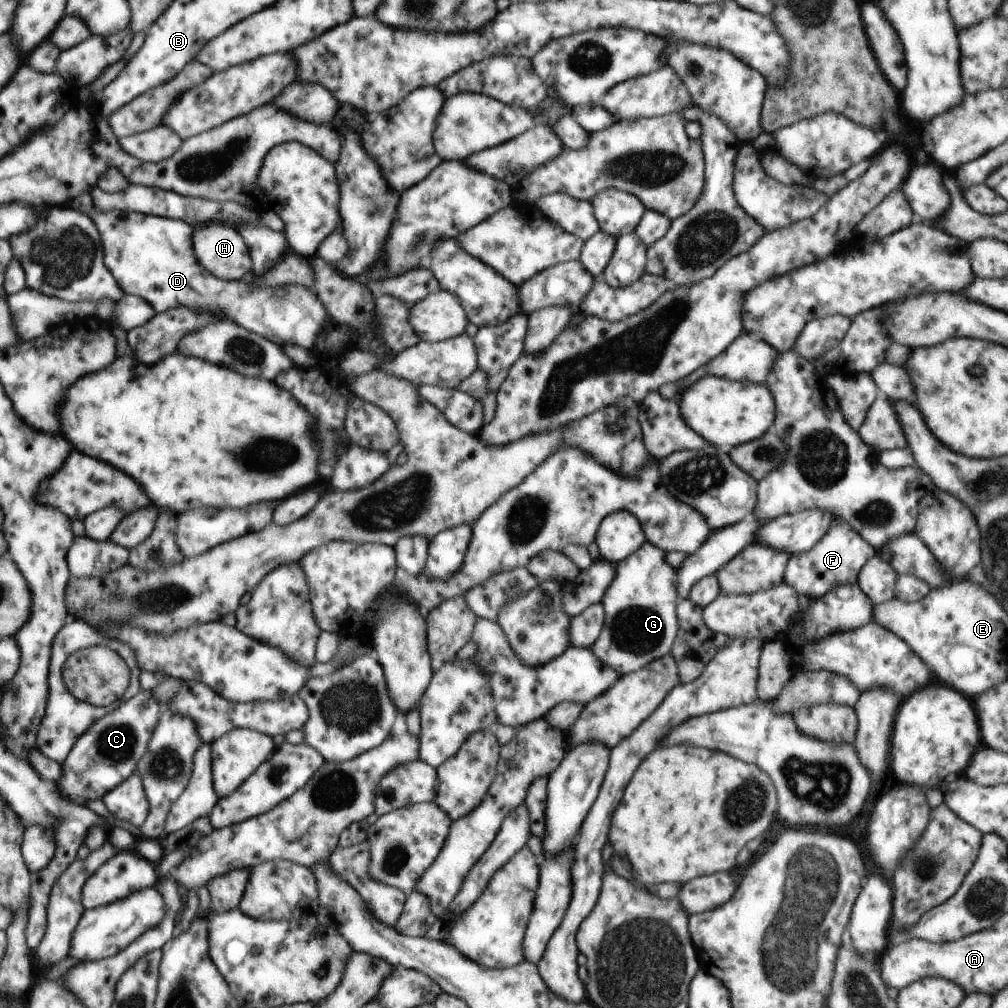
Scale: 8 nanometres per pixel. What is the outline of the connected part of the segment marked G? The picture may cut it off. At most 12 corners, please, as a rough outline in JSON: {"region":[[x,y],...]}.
{"region":[[647,540],[617,563],[590,647],[625,675],[670,654],[677,570]]}

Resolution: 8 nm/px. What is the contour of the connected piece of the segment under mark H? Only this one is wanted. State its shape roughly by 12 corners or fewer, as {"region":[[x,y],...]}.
{"region":[[210,223],[193,233],[198,262],[238,280],[254,268],[236,226]]}

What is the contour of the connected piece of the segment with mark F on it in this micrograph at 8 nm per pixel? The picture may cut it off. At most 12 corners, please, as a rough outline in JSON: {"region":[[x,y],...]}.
{"region":[[834,519],[784,575],[802,597],[856,585],[877,552]]}

